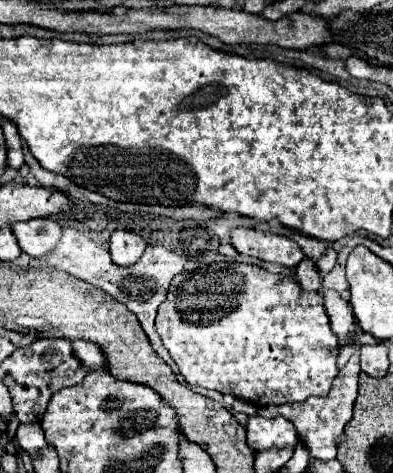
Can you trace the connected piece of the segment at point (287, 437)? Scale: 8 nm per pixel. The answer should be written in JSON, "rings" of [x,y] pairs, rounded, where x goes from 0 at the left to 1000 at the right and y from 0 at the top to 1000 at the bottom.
{"rings":[[[639,879],[628,892],[628,943],[649,956],[684,947],[751,947],[756,934],[751,901],[715,879],[690,888]]]}

